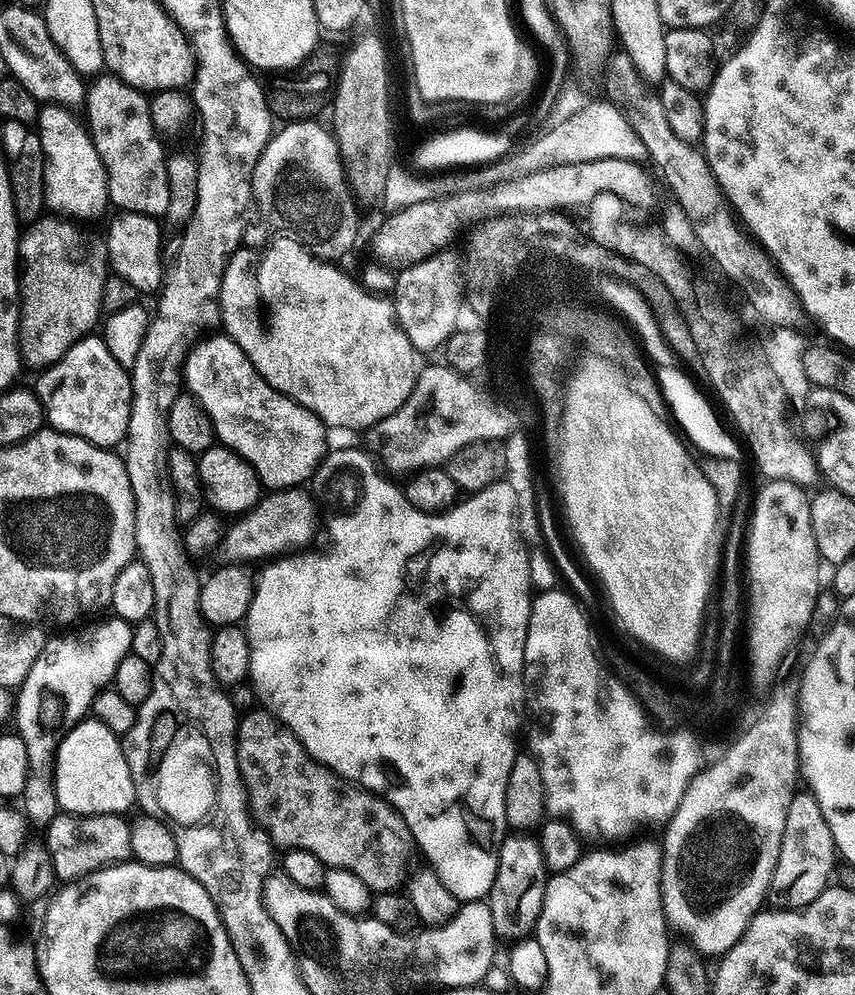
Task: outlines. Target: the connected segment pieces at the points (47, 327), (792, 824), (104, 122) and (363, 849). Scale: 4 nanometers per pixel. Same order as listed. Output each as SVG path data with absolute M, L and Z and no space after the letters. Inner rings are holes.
M44 214L39 220L33 220L23 229L20 238L19 259L22 261L20 276L20 351L25 365L33 364L36 370L58 362L70 346L74 346L92 328L101 323L102 290L110 275L108 241L103 235L91 232L88 228L79 228L75 219L64 214Z
M811 790L797 791L796 797L786 810L786 830L782 830L782 850L778 850L778 862L774 866L772 881L768 887L767 899L772 900L777 909L791 910L805 908L818 894L829 887L832 867L838 864L836 843L822 818L822 806L814 798Z
M100 74L93 80L96 81L93 84L91 81L86 88L86 127L106 170L109 201L117 204L120 212L167 217L170 183L167 182L166 147L152 121L149 97L111 74Z
M248 710L239 717L236 753L240 759L240 775L248 790L250 807L260 826L271 836L273 845L280 847L281 844L284 850L310 850L310 854L317 856L328 868L341 868L350 870L350 874L358 874L364 885L376 894L399 889L405 883L409 871L408 859L414 853L414 841L403 818L387 800L318 763L275 713Z

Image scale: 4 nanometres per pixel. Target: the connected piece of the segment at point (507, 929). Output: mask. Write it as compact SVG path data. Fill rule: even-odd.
M508 834L505 835L500 853L498 854L498 870L494 874L494 886L488 891L486 903L490 914L494 918L494 930L497 937L510 938L517 941L527 937L533 931L538 922L538 914L542 910L542 898L546 894L548 877L550 873L544 866L544 858L540 849L540 841L532 834Z

